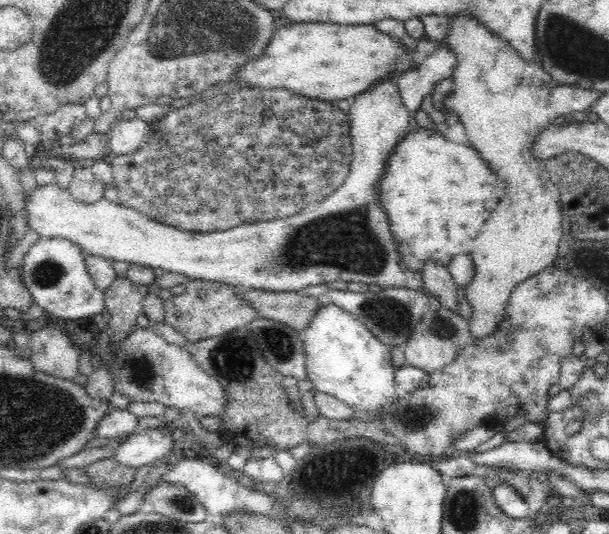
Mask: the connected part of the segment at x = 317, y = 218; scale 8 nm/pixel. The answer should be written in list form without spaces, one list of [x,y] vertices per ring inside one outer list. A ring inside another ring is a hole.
[[[392,74],[392,76],[382,78],[382,80],[374,82],[374,84],[372,84],[368,90],[364,90],[364,92],[362,92],[360,95],[354,97],[353,104],[344,104],[350,121],[350,136],[353,146],[353,159],[351,160],[349,175],[345,178],[344,184],[340,186],[338,190],[335,190],[334,193],[329,194],[324,200],[322,200],[322,202],[308,204],[304,210],[300,210],[294,215],[276,220],[256,222],[256,224],[244,224],[221,232],[184,232],[182,230],[177,230],[172,226],[155,222],[132,208],[121,206],[118,203],[115,204],[109,202],[105,198],[102,198],[98,200],[98,202],[94,202],[90,205],[85,204],[80,200],[76,200],[70,194],[70,192],[68,192],[68,189],[60,188],[60,186],[52,182],[46,185],[36,184],[34,189],[32,189],[29,194],[24,192],[26,217],[28,217],[28,228],[38,233],[40,238],[64,238],[65,240],[70,240],[73,244],[76,244],[76,247],[80,248],[83,255],[96,256],[98,258],[104,258],[110,261],[124,260],[139,266],[148,266],[152,269],[161,268],[164,269],[164,272],[176,272],[177,274],[184,274],[187,278],[190,277],[192,279],[202,281],[220,282],[232,287],[242,288],[244,290],[256,289],[280,293],[299,292],[301,289],[310,286],[322,284],[329,285],[332,282],[344,281],[346,283],[364,283],[365,285],[378,284],[378,286],[382,286],[383,289],[406,287],[411,290],[424,291],[424,279],[422,279],[421,274],[401,268],[401,263],[398,261],[399,253],[397,252],[397,243],[390,232],[390,226],[388,226],[388,216],[386,216],[386,212],[382,210],[382,206],[378,204],[378,195],[376,195],[376,186],[378,186],[378,182],[380,182],[380,176],[384,174],[384,166],[386,166],[388,156],[392,154],[392,148],[394,148],[394,146],[396,146],[396,144],[398,144],[398,142],[400,142],[400,140],[406,136],[406,133],[409,132],[408,121],[410,120],[410,112],[404,106],[396,78],[398,78],[398,74]]]

